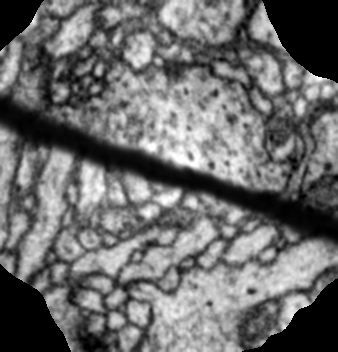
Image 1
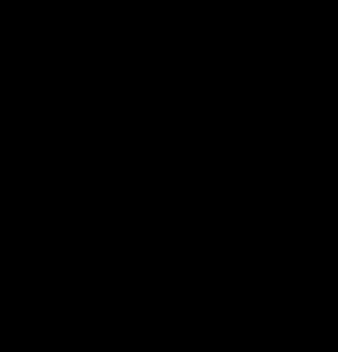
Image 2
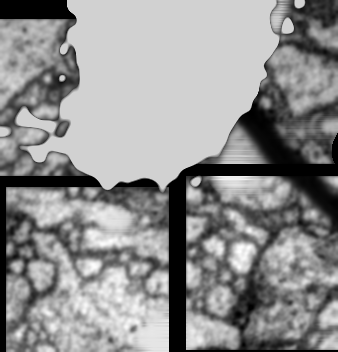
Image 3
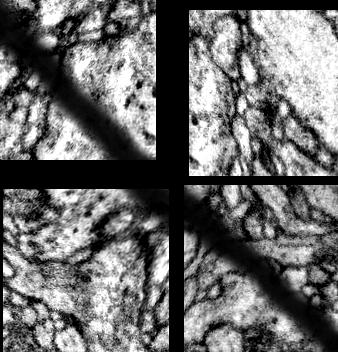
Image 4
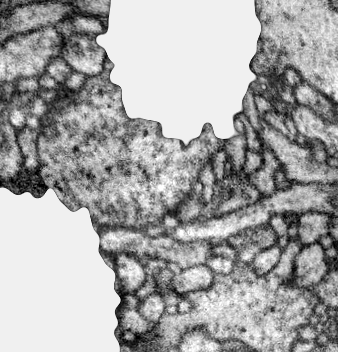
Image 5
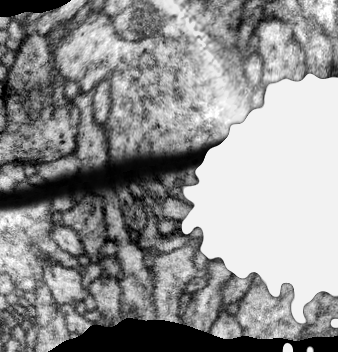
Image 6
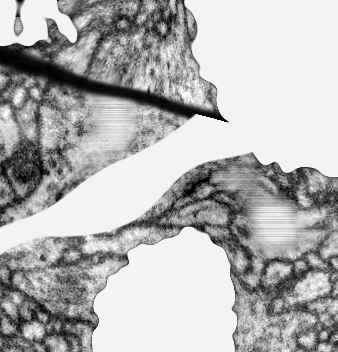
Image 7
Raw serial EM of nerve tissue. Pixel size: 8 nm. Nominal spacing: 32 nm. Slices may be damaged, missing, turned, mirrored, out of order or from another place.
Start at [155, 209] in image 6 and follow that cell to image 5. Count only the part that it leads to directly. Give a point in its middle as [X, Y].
[234, 148]

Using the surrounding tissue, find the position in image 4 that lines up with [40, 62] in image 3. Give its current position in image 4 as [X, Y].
[286, 85]

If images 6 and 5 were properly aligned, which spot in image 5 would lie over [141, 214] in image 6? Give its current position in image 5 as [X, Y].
[244, 187]

